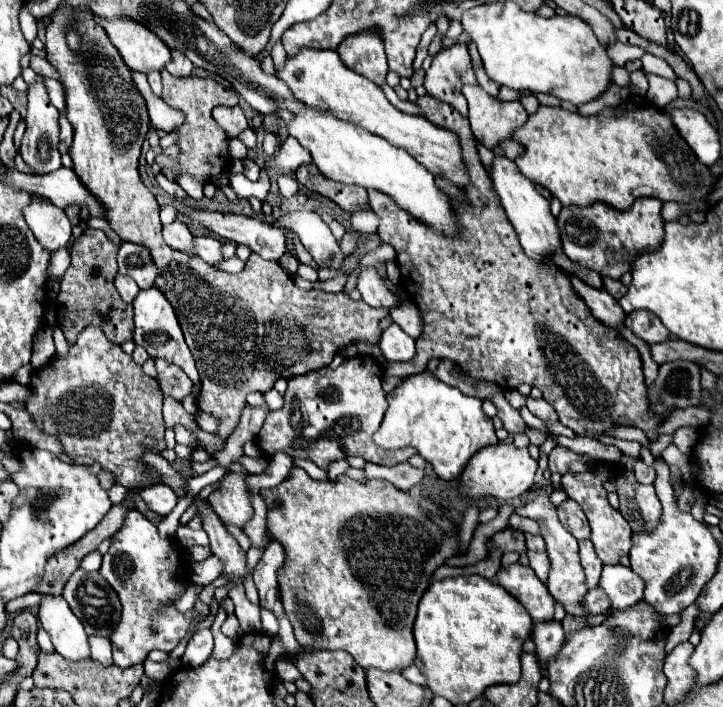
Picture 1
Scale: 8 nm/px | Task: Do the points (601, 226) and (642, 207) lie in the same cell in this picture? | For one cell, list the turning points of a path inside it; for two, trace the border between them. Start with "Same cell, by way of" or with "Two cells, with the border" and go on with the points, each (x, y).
Same cell, by way of (617, 227), (635, 212)

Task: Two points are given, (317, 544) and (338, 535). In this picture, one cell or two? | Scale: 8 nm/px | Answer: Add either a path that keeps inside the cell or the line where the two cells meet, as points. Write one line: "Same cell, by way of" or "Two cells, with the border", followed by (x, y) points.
Same cell, by way of (330, 547)

